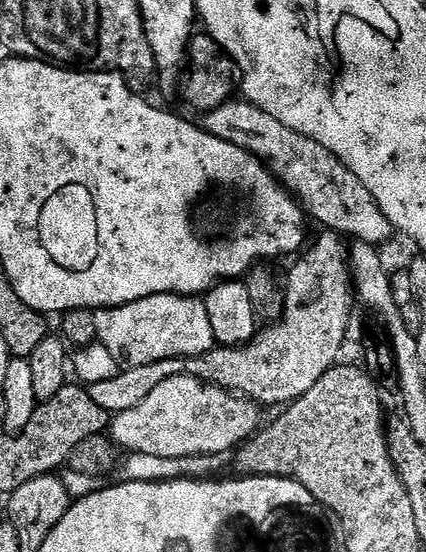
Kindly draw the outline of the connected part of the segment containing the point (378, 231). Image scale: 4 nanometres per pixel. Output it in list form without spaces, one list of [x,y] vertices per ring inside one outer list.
[[[232,100],[221,104],[221,108],[213,108],[208,114],[202,115],[201,125],[213,136],[217,136],[229,144],[237,144],[237,148],[245,148],[245,152],[260,158],[280,183],[295,195],[304,211],[314,221],[316,218],[320,222],[320,227],[335,230],[338,234],[348,236],[353,240],[368,242],[376,248],[382,247],[382,242],[387,242],[393,237],[389,220],[385,216],[385,212],[381,212],[377,200],[373,200],[373,192],[369,192],[369,188],[365,188],[365,184],[361,184],[361,180],[357,180],[357,176],[353,176],[353,172],[349,172],[349,168],[345,168],[345,164],[341,164],[337,160],[337,156],[333,156],[333,152],[329,152],[329,148],[317,144],[317,140],[309,140],[309,136],[301,136],[301,132],[293,132],[289,128],[285,128],[285,124],[281,124],[281,120],[273,120],[273,116],[269,116],[269,112],[257,108],[252,102]]]

